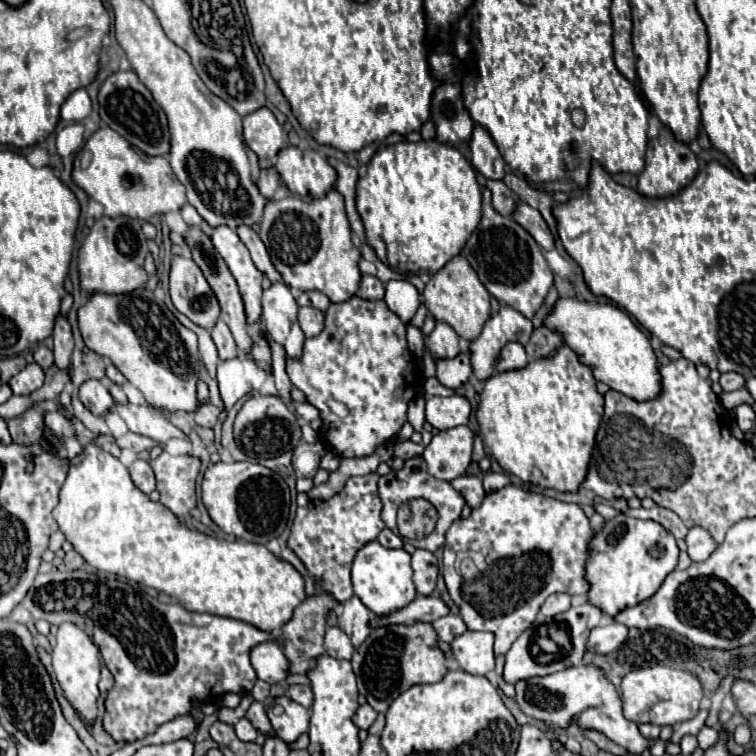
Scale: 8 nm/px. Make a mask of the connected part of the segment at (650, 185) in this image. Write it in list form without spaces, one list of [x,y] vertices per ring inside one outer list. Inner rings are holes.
[[[663,127],[655,139],[649,139],[645,153],[645,167],[639,175],[639,193],[647,197],[669,197],[687,187],[699,171],[699,159],[691,147],[679,141],[669,127]]]

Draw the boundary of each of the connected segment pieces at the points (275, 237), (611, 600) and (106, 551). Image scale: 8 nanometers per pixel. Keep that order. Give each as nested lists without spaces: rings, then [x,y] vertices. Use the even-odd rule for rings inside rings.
[[[331,189],[325,197],[309,203],[291,195],[281,201],[271,199],[265,205],[259,237],[269,251],[271,263],[289,287],[299,291],[319,289],[333,303],[343,303],[355,295],[361,281],[357,267],[361,253],[351,241],[351,227],[339,191]]]
[[[619,513],[613,519],[607,519],[605,525],[593,533],[589,541],[589,557],[585,565],[585,579],[589,583],[587,601],[609,617],[651,599],[657,593],[657,587],[665,577],[677,567],[679,549],[659,523],[635,519],[627,513]]]
[[[95,443],[71,459],[53,517],[91,567],[167,593],[187,611],[231,617],[275,631],[307,597],[303,577],[289,563],[273,557],[263,545],[229,543],[189,527],[137,489],[127,467]]]

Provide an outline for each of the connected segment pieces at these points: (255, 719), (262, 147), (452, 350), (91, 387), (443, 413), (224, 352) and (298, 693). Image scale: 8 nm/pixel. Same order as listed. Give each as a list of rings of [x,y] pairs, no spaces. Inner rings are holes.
[[[255,701],[255,703],[249,707],[249,711],[247,711],[245,717],[247,717],[247,719],[253,723],[253,727],[257,727],[257,731],[263,733],[265,737],[269,737],[269,735],[277,735],[277,733],[273,731],[271,723],[269,723],[269,717],[267,717],[265,707],[263,707],[259,701]]]
[[[261,107],[243,117],[243,137],[247,147],[253,149],[257,157],[269,159],[275,159],[285,143],[283,127],[267,107]]]
[[[437,321],[433,333],[427,337],[427,351],[433,355],[433,359],[443,359],[443,357],[455,357],[459,349],[459,337],[453,331],[451,325]]]
[[[89,379],[89,383],[83,383],[79,387],[79,399],[93,415],[103,415],[113,405],[113,397],[99,379]]]
[[[451,395],[451,397],[431,397],[427,399],[427,421],[443,431],[451,429],[457,425],[467,425],[469,415],[471,415],[471,405],[465,397],[461,395]]]
[[[217,319],[215,327],[211,329],[211,337],[217,345],[217,351],[219,351],[219,359],[231,359],[237,355],[237,345],[235,345],[235,339],[227,327],[225,321]]]
[[[289,685],[287,695],[289,695],[293,701],[297,701],[299,705],[307,707],[307,709],[309,709],[311,703],[313,703],[313,693],[311,693],[311,687],[309,687],[309,685]]]

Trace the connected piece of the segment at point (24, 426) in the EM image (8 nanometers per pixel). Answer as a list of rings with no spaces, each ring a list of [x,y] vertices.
[[[29,409],[29,411],[25,411],[25,415],[13,417],[9,421],[9,431],[11,431],[11,437],[15,443],[21,443],[21,445],[37,443],[45,431],[43,413]]]

